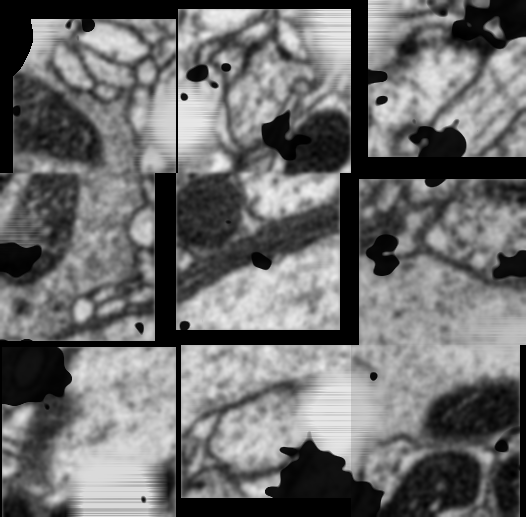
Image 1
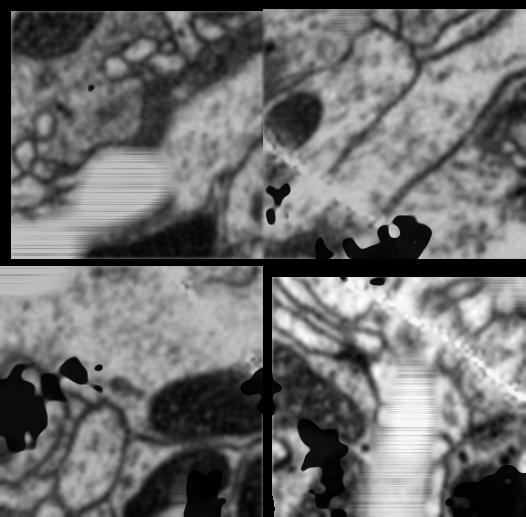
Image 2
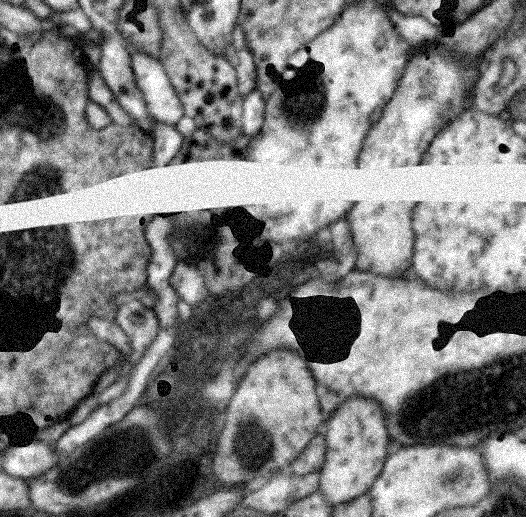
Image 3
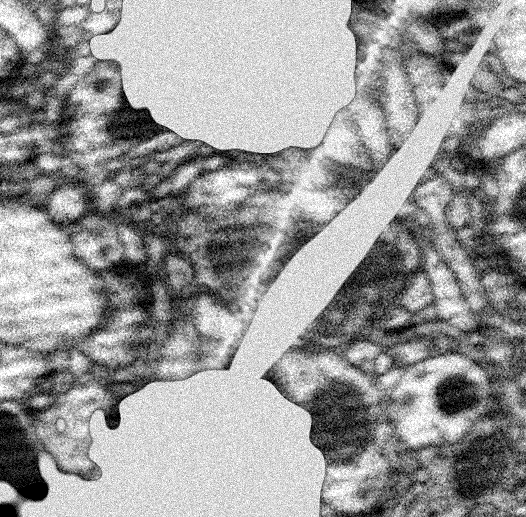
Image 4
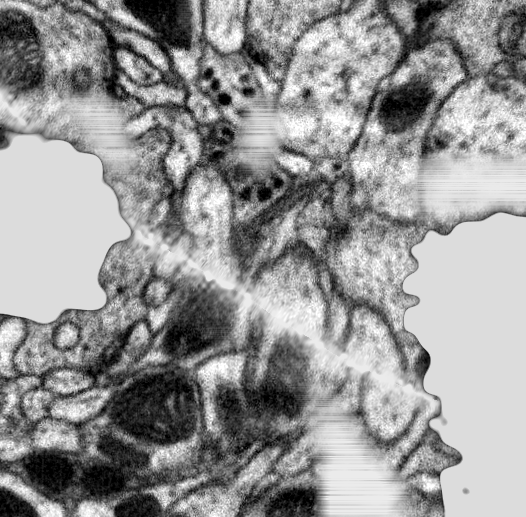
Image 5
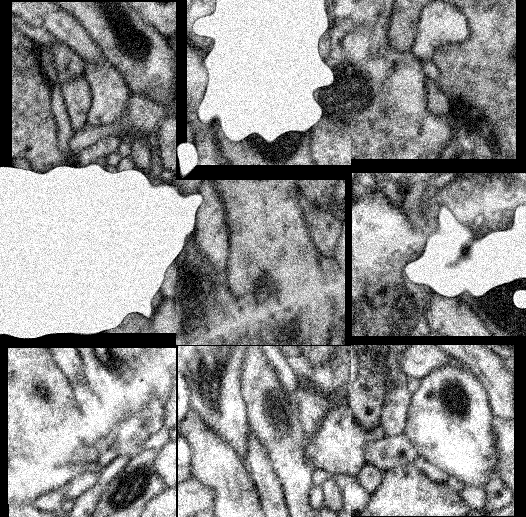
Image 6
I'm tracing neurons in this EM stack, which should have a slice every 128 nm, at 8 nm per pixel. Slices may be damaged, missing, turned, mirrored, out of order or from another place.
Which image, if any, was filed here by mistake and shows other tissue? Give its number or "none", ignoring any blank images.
4

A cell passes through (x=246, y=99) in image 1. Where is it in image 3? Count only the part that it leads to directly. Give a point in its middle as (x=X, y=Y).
(x=243, y=60)

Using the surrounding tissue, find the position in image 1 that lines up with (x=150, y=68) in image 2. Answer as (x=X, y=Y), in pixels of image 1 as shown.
(x=117, y=308)

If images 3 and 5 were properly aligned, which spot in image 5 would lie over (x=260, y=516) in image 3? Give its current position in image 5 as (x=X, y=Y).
(x=287, y=480)

